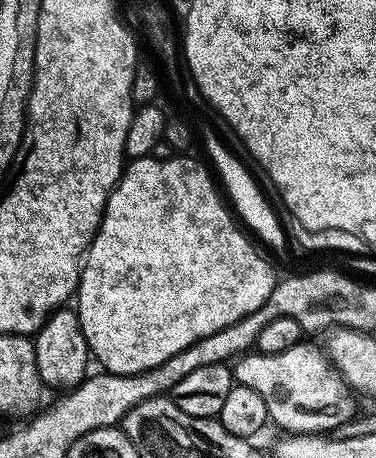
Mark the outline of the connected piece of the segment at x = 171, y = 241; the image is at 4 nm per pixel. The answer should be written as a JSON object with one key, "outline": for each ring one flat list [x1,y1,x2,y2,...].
{"outline":[[151,155,138,157,127,162,120,182,112,188,108,202,104,208,104,218,92,241,92,246,84,254,84,263,80,271,80,285,75,291,74,311,82,323,82,335,88,344,89,354,100,360,101,370,117,373,125,377,142,371,150,371,166,359,178,355,178,351,186,351,198,339,206,339,206,335,214,335,214,331,222,331,222,327,230,327,230,323,238,323,246,315,258,311,266,299,270,299,270,291,276,285,278,274,272,270,272,265,252,246,253,238,238,224,237,218,230,212,209,166,200,161,195,161,190,155,177,155,165,162,154,159]]}

